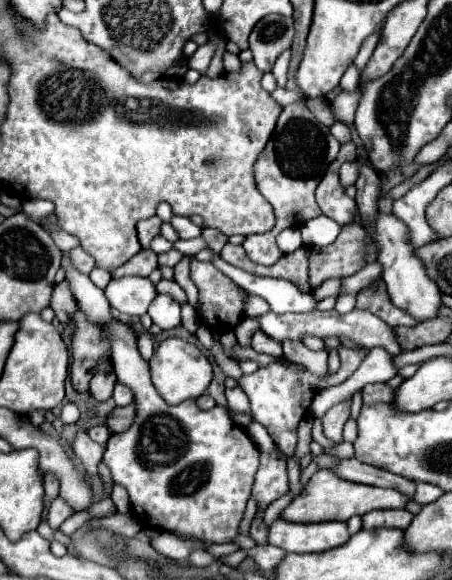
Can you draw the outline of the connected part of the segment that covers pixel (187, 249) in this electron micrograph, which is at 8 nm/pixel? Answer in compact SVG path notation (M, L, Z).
M201 237L192 240L177 240L173 243L173 248L182 252L184 255L195 256L201 250L208 247L206 241Z

